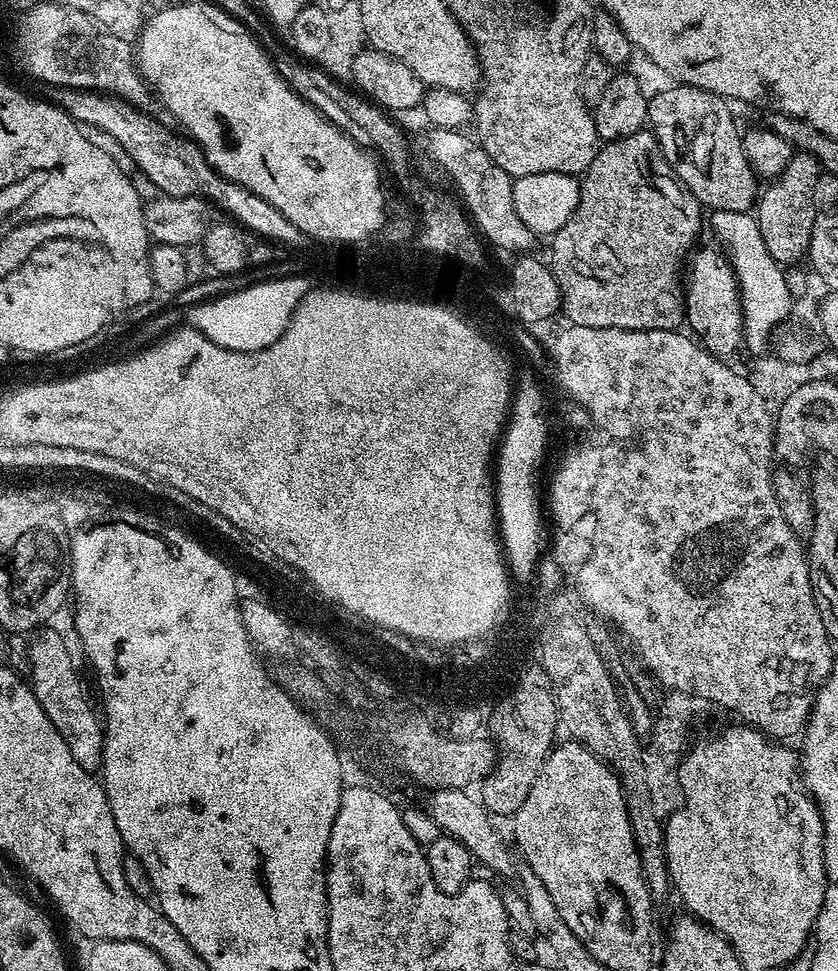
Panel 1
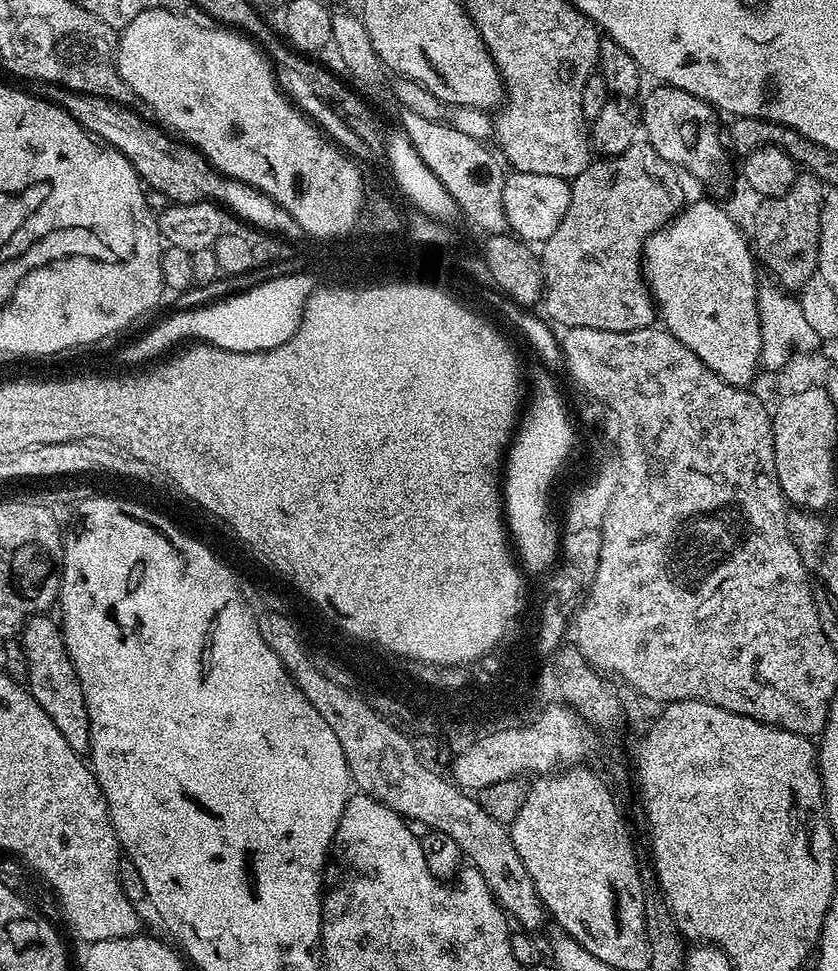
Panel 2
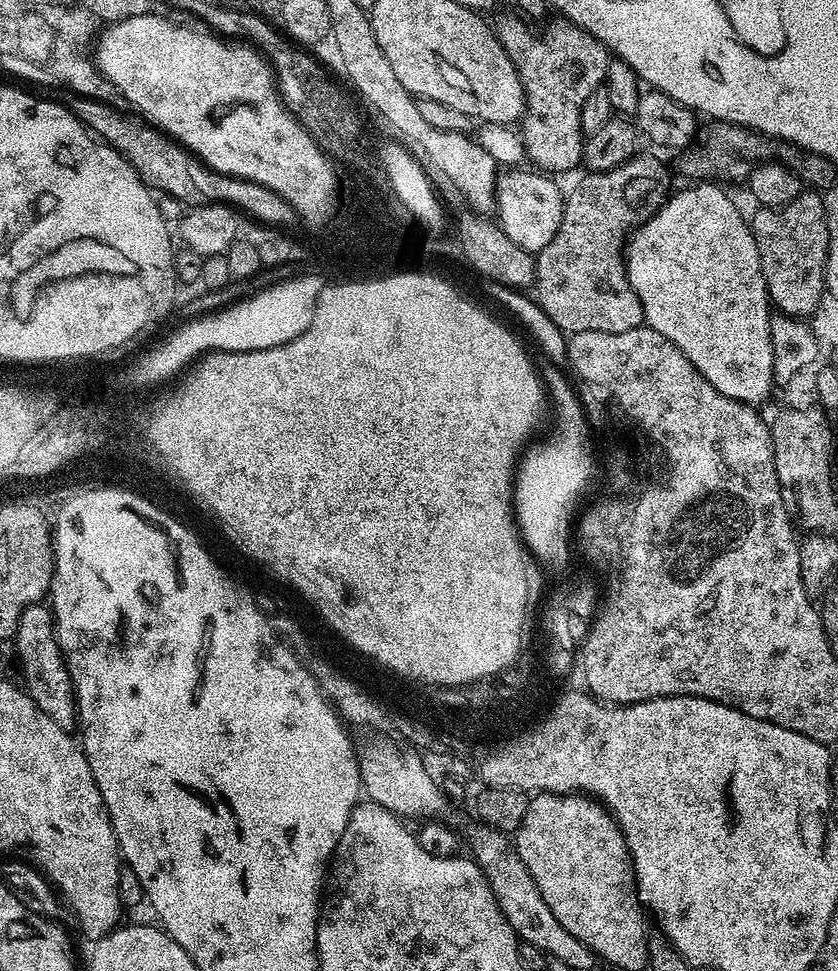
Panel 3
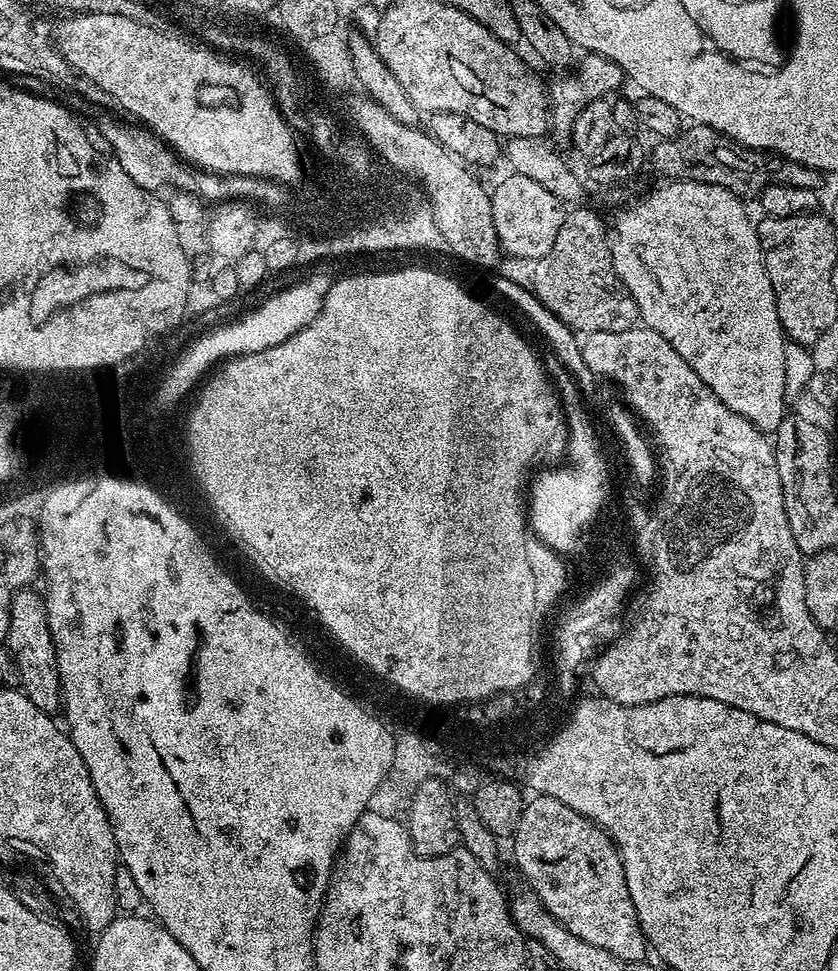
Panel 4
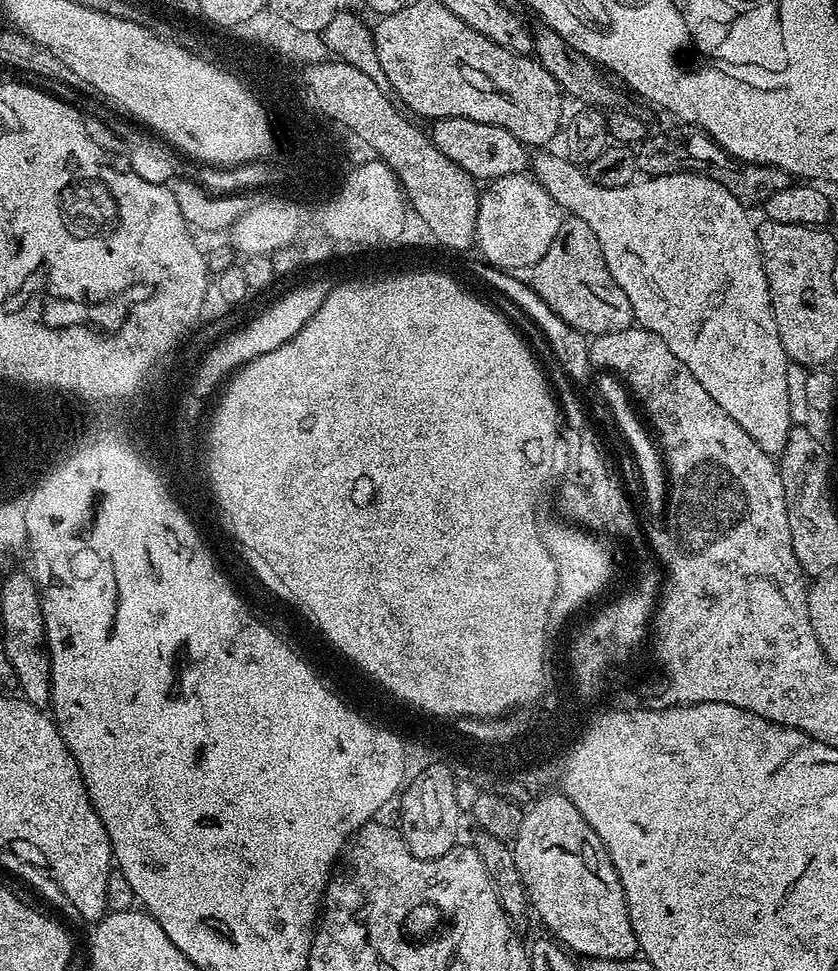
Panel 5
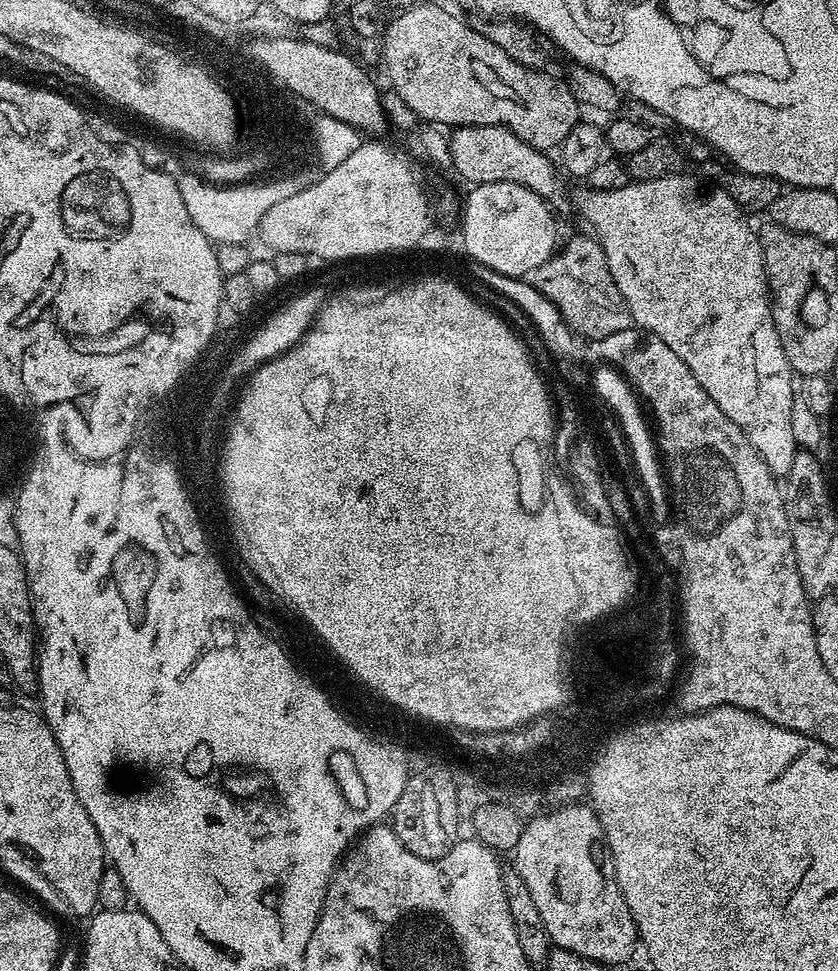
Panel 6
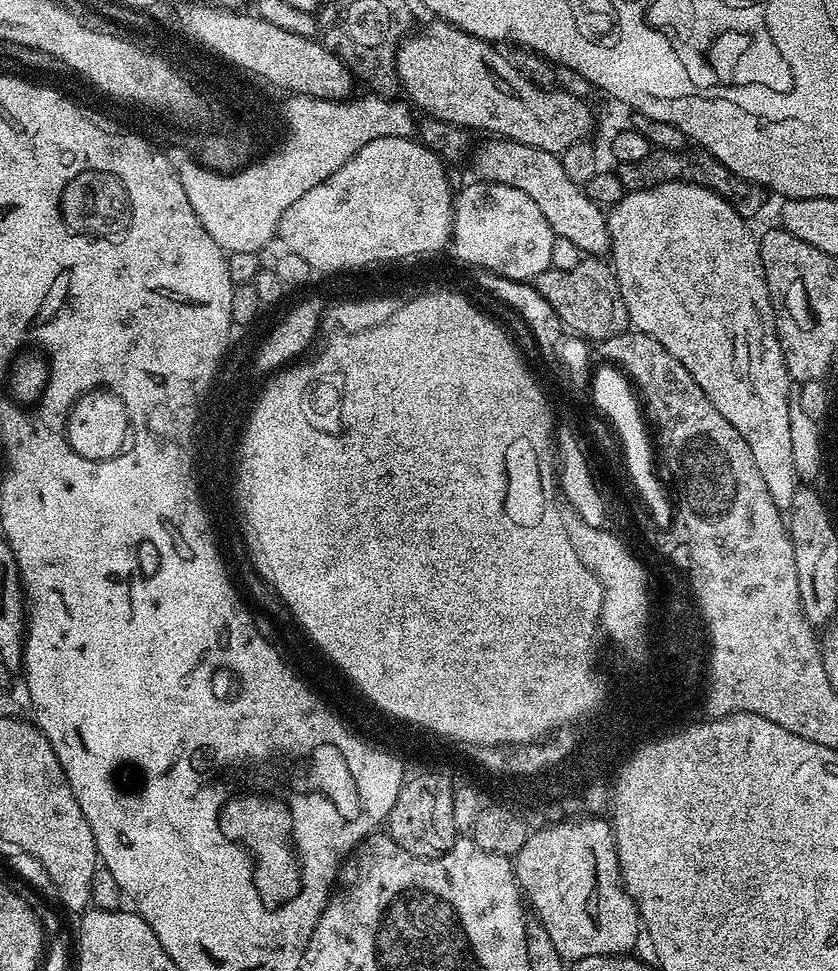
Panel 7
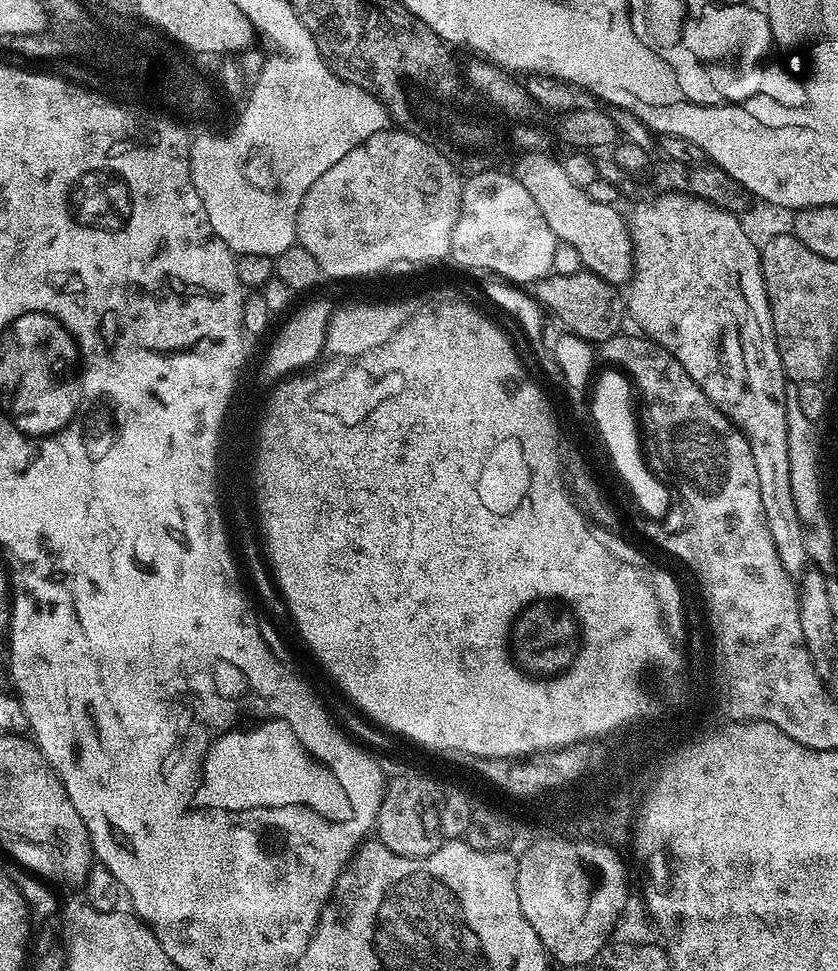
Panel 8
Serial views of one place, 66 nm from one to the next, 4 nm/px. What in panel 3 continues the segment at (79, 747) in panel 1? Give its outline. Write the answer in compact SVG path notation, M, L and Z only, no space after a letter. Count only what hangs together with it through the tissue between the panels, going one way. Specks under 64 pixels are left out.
M47 603L32 604L26 610L22 610L22 616L18 618L18 626L16 627L14 650L20 655L20 661L24 667L22 684L31 700L40 707L42 714L50 714L50 718L54 718L54 722L58 722L58 726L69 730L75 729L78 724L76 696L72 693L72 679L64 661L64 652L56 641L56 622L52 619L52 610Z

